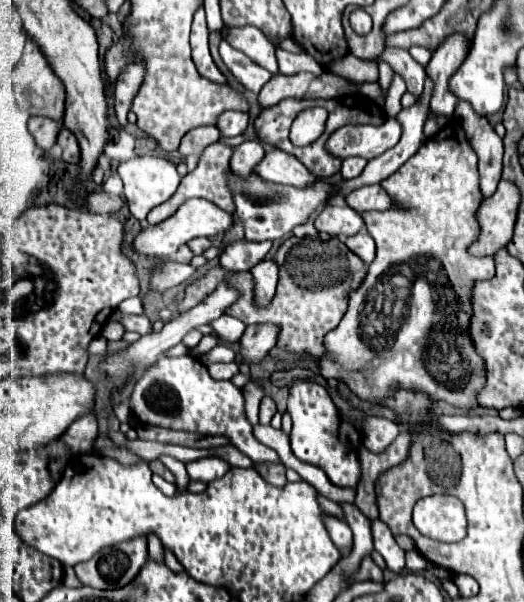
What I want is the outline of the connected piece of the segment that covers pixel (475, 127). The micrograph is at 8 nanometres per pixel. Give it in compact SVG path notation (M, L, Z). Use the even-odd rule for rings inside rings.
M457 103L455 119L461 123L467 139L475 147L479 157L479 175L483 197L495 193L501 179L501 159L503 159L503 141L483 115L475 115L469 103Z

